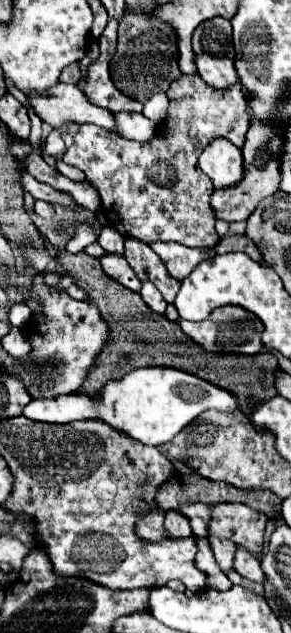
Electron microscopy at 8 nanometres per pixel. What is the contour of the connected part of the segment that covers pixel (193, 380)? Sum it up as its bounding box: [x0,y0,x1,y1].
[23,368,241,446]

